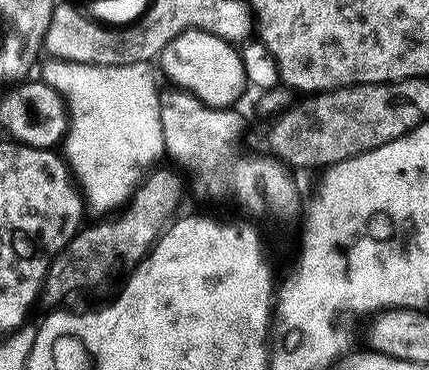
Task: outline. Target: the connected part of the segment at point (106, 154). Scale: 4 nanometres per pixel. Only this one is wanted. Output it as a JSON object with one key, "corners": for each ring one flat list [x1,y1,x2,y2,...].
{"corners":[[55,58,45,62,40,72,41,79,56,89,66,103,68,121,62,140,63,157,89,211,91,208,94,212,106,212,102,214,113,213,129,201,134,189,142,183,142,168,153,169,158,162,154,160,164,156,160,88,154,85,152,66,147,61,124,66,100,66]]}

